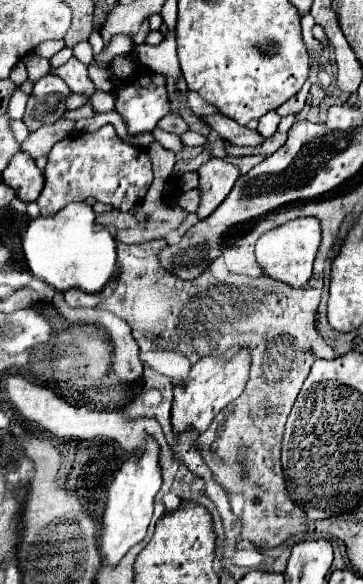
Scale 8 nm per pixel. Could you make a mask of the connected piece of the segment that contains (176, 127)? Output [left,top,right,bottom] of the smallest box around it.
[158,112,188,136]

